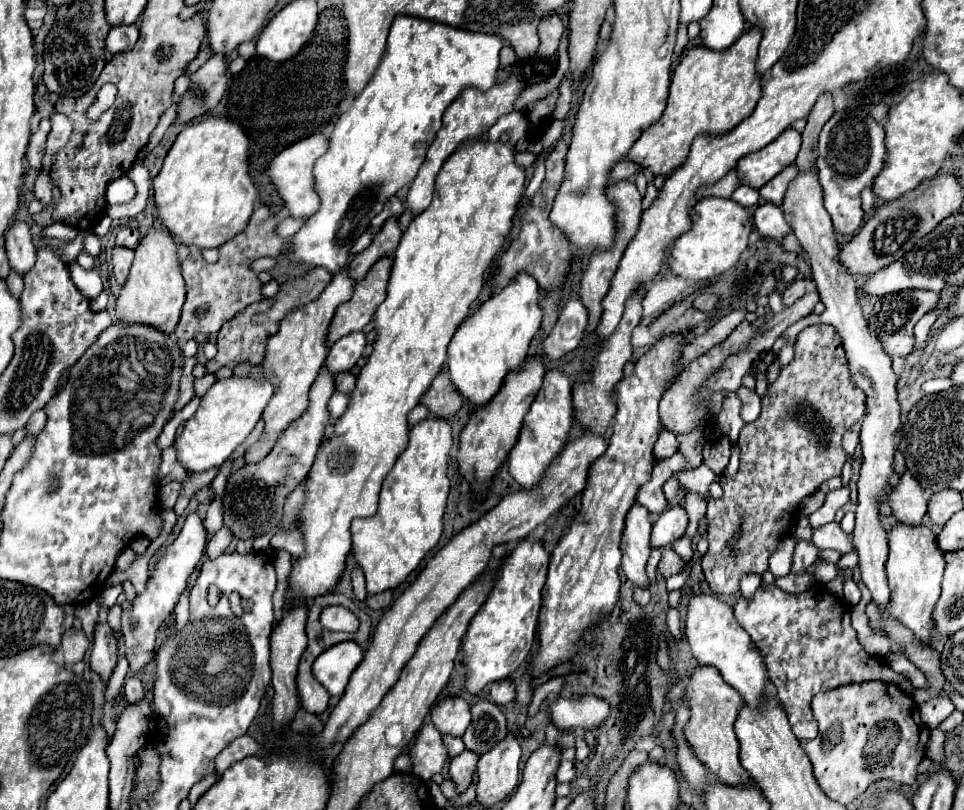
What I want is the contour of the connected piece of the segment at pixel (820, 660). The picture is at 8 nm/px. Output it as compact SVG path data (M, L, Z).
M814 582L800 594L788 594L776 584L760 584L752 598L740 594L734 604L736 620L758 646L768 678L776 686L776 696L784 704L792 732L798 740L812 740L818 732L810 702L820 690L870 680L890 680L892 684L904 680L904 676L896 674L886 660L878 660L860 646L856 630L850 624L850 612L852 606L846 604L844 598L832 596L822 582Z

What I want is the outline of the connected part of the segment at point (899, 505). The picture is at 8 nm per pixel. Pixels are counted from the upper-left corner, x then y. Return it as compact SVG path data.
M908 470L900 476L900 482L890 490L888 500L892 514L898 522L908 526L922 524L922 518L926 514L926 498L920 484Z

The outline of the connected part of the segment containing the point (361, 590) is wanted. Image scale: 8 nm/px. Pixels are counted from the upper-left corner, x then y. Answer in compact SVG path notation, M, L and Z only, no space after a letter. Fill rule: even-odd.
M360 568L352 570L352 586L354 586L354 594L358 600L366 600L366 582L364 582L364 574Z

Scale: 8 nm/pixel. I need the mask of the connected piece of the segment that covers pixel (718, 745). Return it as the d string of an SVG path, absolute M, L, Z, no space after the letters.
M696 666L690 674L684 698L690 704L690 720L684 726L684 738L694 750L696 758L718 778L728 784L740 784L748 780L748 772L740 766L738 758L738 738L734 734L734 720L738 716L742 696L722 680L722 676L712 666Z

